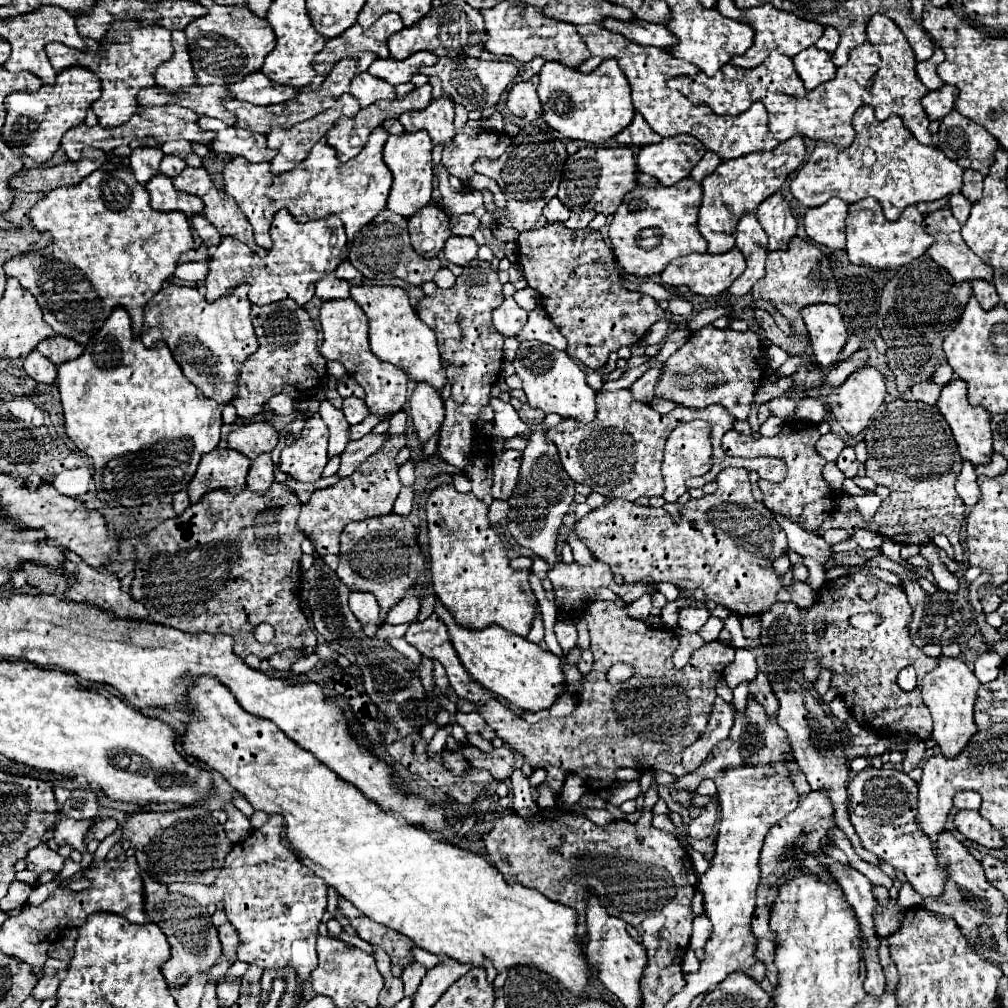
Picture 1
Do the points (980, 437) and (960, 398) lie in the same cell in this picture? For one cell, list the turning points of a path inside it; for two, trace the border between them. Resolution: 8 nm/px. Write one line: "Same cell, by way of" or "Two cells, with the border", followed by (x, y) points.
Same cell, by way of (965, 419)

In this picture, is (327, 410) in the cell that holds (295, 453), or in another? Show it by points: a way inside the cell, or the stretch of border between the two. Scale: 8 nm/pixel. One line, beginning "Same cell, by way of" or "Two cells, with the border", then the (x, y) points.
Two cells, with the border (319, 413), (321, 419), (323, 419), (323, 421), (327, 424), (327, 427), (330, 431), (327, 449), (327, 453), (330, 458)

